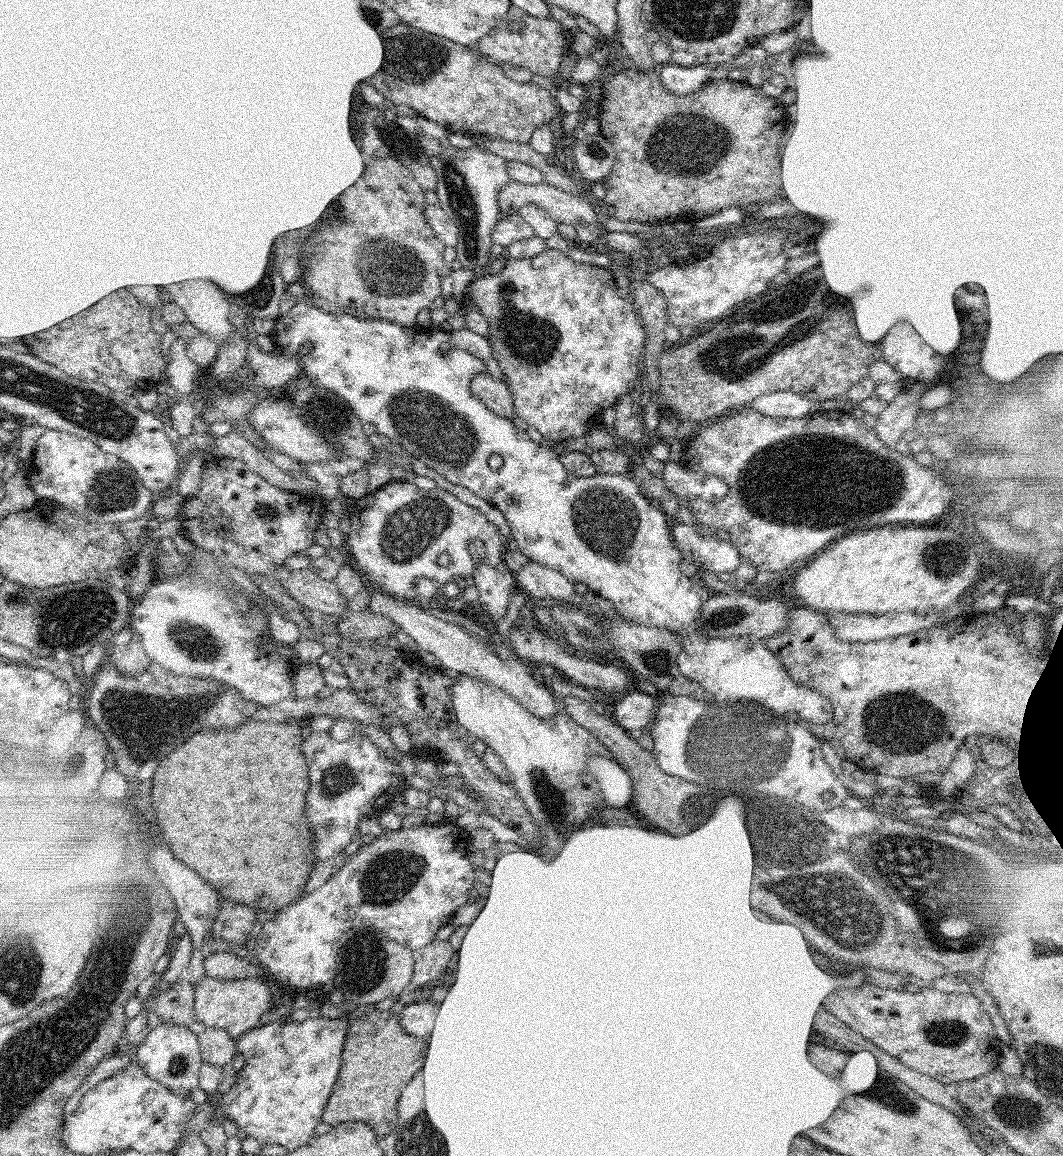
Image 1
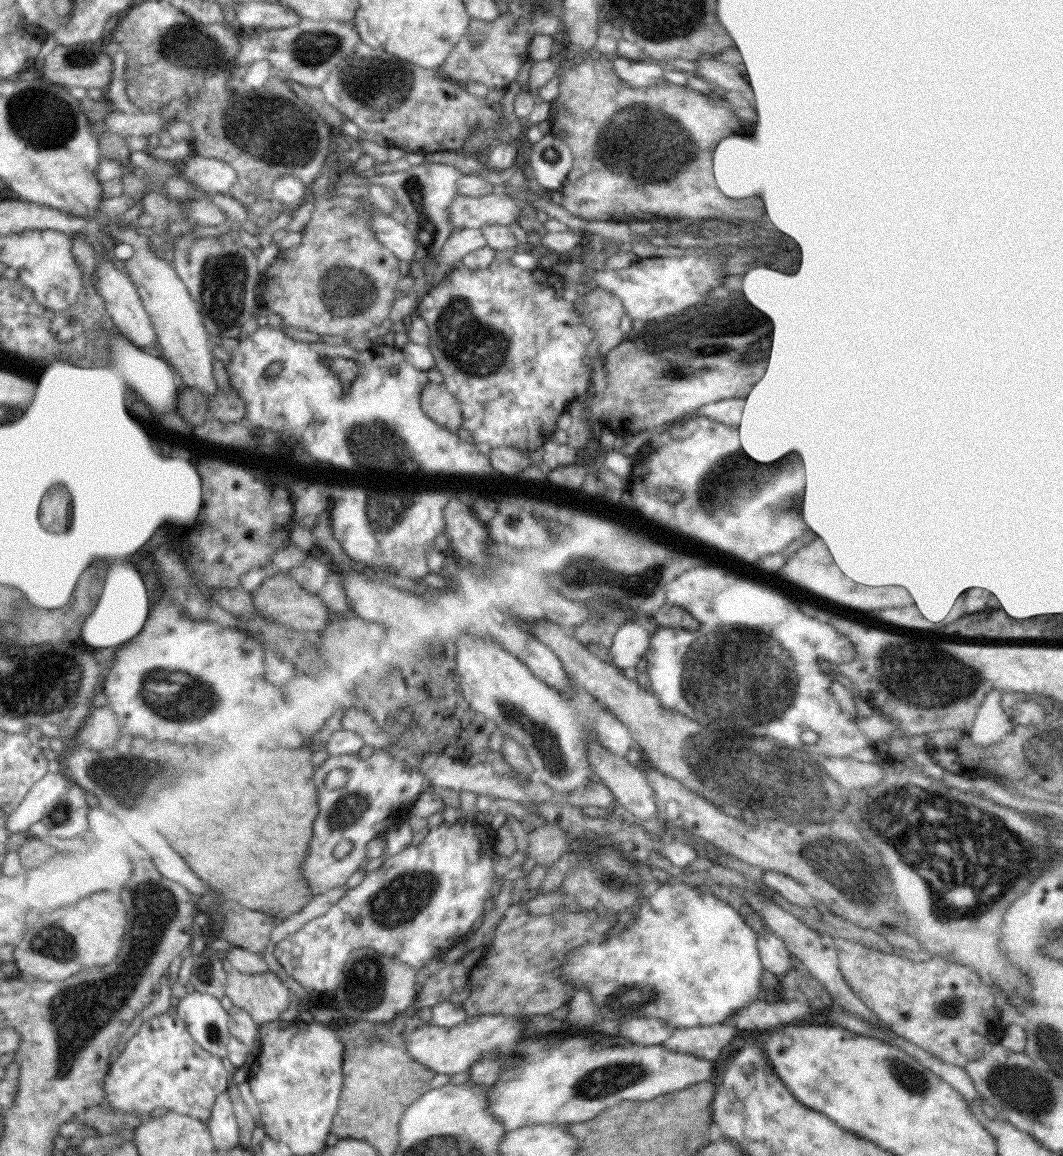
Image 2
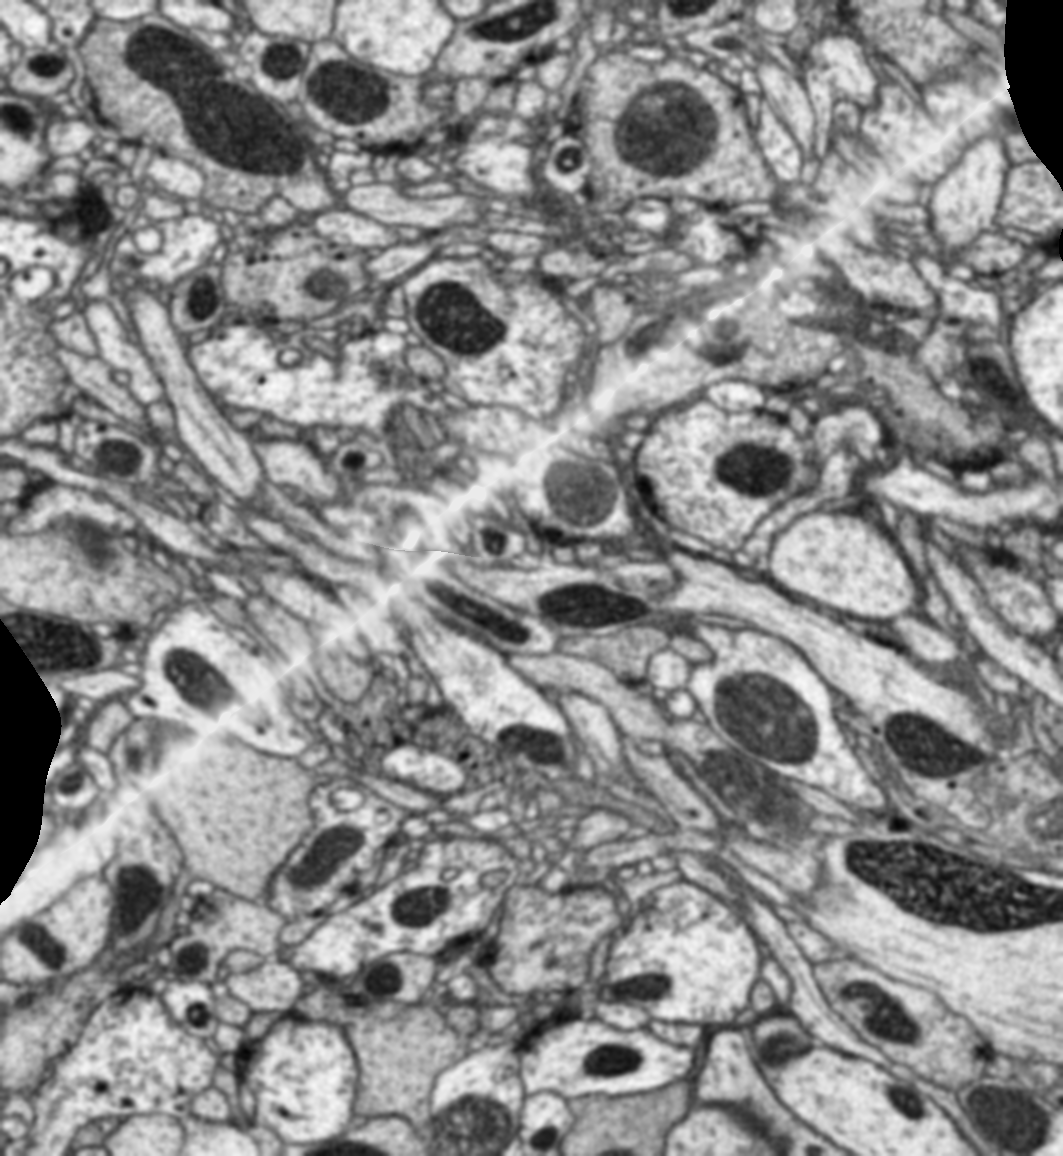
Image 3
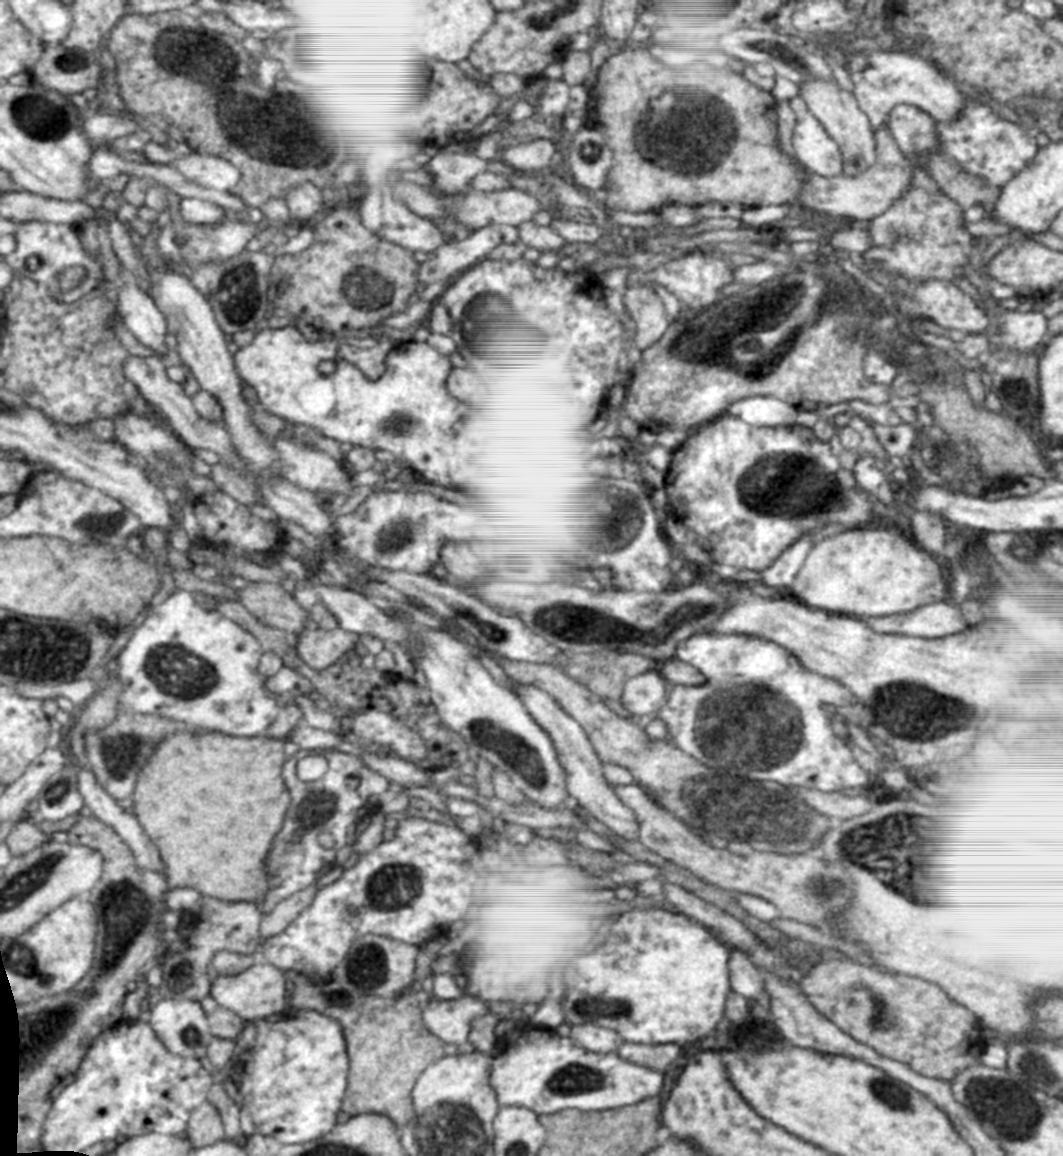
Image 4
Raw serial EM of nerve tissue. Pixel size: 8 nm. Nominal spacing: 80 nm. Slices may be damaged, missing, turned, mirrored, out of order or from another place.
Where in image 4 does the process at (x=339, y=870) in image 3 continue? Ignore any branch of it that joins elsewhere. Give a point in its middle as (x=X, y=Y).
(x=351, y=792)

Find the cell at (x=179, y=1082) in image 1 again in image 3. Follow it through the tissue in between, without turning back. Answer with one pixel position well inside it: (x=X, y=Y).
(x=190, y=1003)

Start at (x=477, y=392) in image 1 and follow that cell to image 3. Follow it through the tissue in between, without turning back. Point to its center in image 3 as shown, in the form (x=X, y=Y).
(x=424, y=362)

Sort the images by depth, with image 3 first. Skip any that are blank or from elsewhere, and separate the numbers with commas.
3, 4, 2, 1

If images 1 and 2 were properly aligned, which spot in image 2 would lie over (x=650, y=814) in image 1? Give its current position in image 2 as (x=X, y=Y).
(x=658, y=766)

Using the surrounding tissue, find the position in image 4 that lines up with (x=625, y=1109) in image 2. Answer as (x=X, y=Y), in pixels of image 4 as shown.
(x=578, y=1113)

